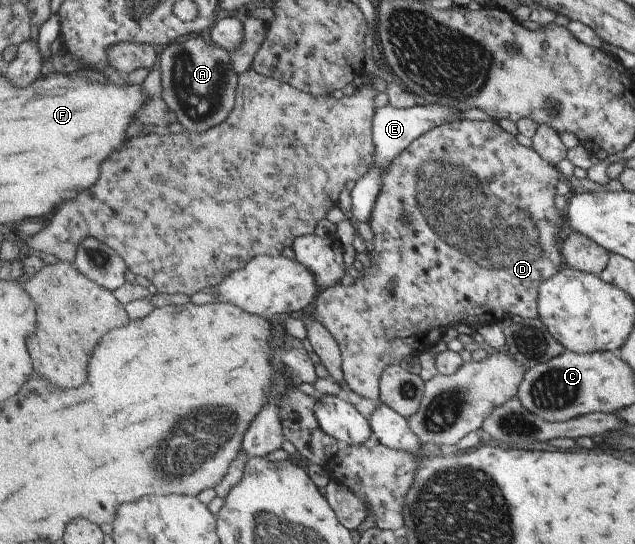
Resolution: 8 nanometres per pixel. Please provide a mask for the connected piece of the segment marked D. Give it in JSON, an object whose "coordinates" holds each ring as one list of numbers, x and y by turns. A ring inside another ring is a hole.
{"coordinates":[[461,120,460,122,445,123,431,129,419,139,411,143,393,163,384,177,384,188,381,195,377,197,373,217,369,226,374,232,374,248,368,254,371,261,369,267,361,270,361,276,354,281,352,286,343,286,341,283,330,288,320,290,315,301,314,316,321,321,329,333,335,336,337,343,344,356,345,380,349,388,360,397,371,399,378,403,380,401,381,378,388,366,401,363,407,355,417,355,429,351,436,345,441,337,445,335,448,327,453,323,463,323,477,330,484,324,493,324,499,320,509,319,510,316,518,315,521,319,540,318,539,287,552,278,558,271,563,257,559,251,557,235,559,235,559,221,565,213,555,207,557,197,557,169,547,160,543,159,535,149,524,147,517,141,515,135,507,133,497,120,475,121]]}

